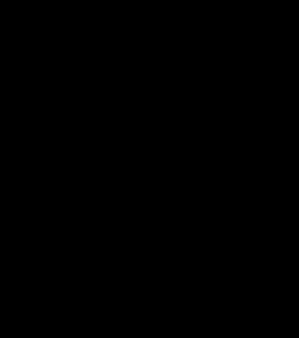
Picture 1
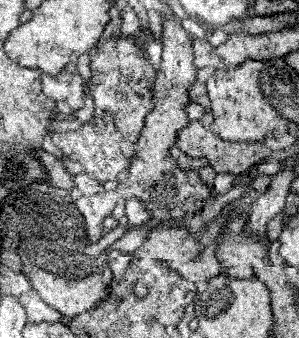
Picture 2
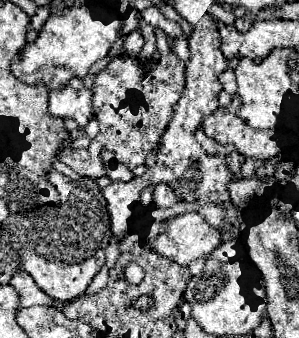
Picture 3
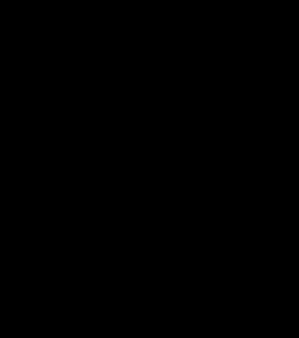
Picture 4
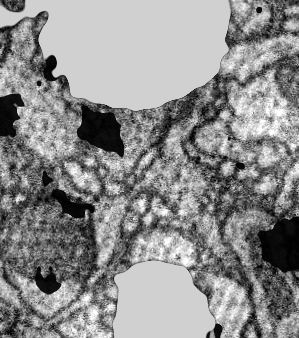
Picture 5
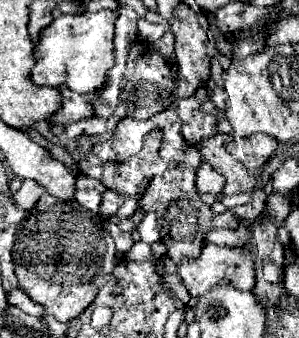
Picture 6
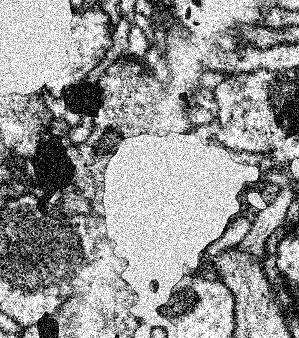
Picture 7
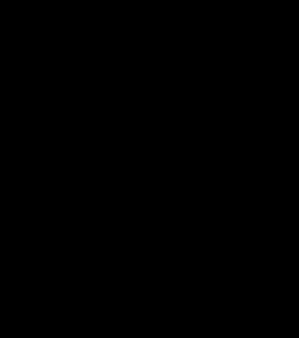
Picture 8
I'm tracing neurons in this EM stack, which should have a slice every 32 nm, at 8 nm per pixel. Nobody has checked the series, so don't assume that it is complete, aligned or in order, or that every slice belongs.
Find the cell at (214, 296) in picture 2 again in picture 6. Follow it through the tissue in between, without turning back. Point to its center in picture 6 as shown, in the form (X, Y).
(232, 321)

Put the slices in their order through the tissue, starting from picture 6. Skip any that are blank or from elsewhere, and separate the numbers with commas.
6, 7, 2, 3, 5

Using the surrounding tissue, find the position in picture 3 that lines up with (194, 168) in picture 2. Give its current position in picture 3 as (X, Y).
(221, 155)

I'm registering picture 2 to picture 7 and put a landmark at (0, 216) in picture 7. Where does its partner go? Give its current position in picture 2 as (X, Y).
(8, 203)

